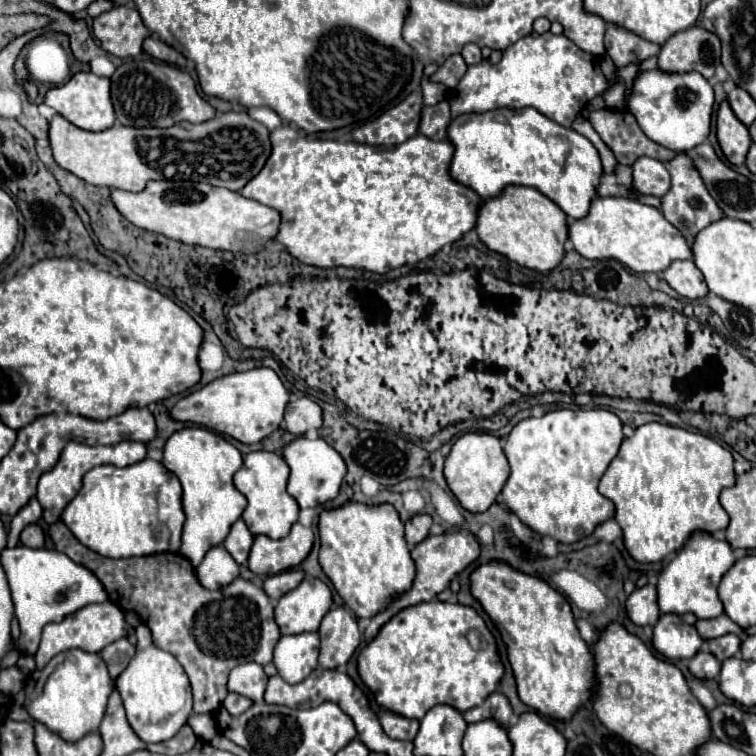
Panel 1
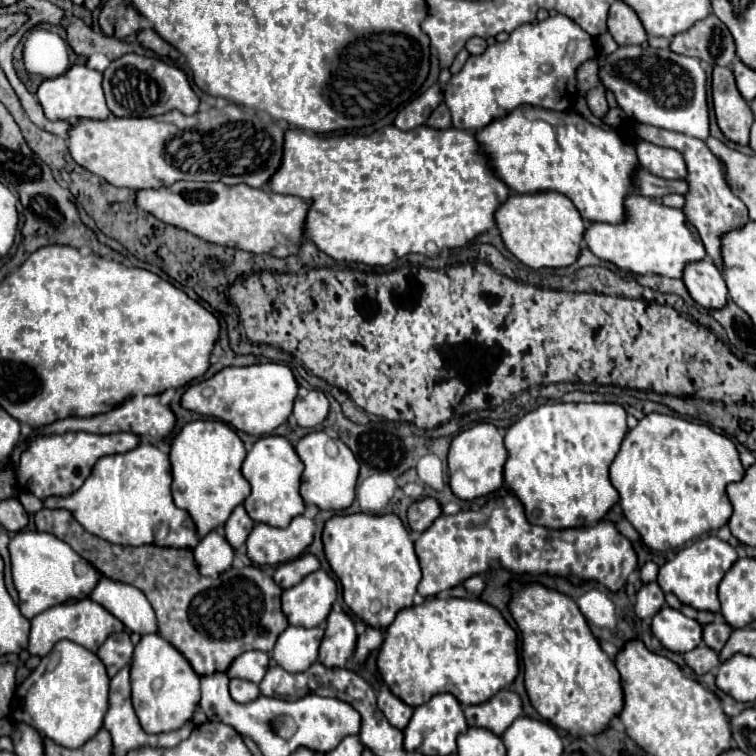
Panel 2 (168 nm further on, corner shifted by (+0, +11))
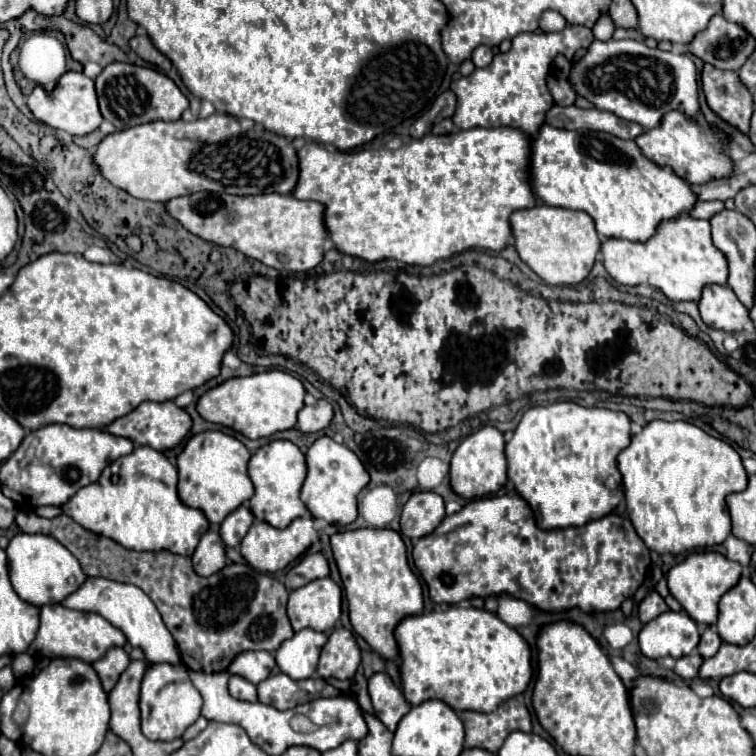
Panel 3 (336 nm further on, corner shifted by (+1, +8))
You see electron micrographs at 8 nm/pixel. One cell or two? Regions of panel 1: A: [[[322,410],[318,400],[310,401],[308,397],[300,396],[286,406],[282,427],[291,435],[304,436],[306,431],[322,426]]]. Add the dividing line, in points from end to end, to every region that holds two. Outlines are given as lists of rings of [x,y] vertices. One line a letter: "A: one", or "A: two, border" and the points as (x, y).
A: one

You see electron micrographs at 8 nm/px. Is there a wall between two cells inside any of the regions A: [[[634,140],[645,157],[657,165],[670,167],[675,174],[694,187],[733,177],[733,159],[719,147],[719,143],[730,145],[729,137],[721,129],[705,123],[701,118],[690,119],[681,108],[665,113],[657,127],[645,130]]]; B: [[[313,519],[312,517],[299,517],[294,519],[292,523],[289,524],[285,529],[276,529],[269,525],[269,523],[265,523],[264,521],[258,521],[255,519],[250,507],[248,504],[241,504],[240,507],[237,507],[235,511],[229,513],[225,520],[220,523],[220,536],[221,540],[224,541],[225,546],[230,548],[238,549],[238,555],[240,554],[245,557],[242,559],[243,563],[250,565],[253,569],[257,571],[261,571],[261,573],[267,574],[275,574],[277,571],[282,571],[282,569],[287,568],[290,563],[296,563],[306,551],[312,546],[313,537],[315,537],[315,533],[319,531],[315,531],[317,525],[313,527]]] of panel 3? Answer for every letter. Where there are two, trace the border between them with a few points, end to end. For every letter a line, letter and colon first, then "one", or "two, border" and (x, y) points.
A: one
B: two, border (256, 520), (246, 531), (238, 549)

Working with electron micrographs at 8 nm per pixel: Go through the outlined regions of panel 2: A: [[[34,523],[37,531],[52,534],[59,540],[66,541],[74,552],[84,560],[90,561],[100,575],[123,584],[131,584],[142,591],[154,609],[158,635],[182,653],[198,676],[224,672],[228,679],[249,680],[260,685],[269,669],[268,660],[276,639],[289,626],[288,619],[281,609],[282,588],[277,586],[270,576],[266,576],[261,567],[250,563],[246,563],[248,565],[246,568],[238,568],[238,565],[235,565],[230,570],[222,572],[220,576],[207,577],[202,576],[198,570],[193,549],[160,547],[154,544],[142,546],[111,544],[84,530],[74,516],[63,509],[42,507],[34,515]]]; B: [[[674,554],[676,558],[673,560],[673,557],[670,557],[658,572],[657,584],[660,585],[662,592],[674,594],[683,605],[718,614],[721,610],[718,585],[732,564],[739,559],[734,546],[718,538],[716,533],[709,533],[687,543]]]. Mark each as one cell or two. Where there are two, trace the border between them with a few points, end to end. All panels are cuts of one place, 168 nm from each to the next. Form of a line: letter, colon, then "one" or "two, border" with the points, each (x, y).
A: two, border (269, 654), (258, 649), (244, 651), (232, 661), (225, 672)
B: one

